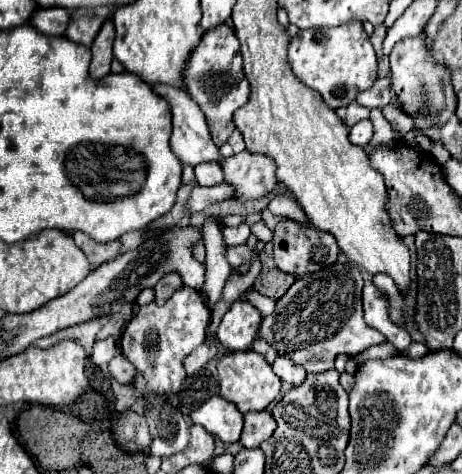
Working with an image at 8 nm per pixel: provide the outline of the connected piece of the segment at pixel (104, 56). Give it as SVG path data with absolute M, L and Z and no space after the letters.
M107 20L103 22L99 34L95 36L95 42L91 44L91 54L93 54L93 60L89 66L91 78L103 78L109 74L111 60L113 60L113 52L111 52L113 38L115 38L115 26L111 20Z

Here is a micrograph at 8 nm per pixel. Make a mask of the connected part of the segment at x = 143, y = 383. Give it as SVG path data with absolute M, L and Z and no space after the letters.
M191 288L175 290L173 296L163 306L159 306L157 302L139 306L137 314L125 326L119 340L121 354L137 368L135 382L131 382L133 392L139 396L147 396L151 392L157 394L179 392L179 386L187 378L183 360L199 344L203 344L209 320L211 320L209 306L205 304L203 296Z

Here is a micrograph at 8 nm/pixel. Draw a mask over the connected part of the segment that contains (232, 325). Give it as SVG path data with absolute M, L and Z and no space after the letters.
M237 300L223 316L217 328L217 340L233 352L249 350L251 342L257 336L259 322L261 322L261 312L253 304Z

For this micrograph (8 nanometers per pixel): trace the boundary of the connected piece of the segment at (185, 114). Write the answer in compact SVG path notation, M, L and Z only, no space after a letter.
M153 84L151 88L155 94L159 94L161 98L165 98L171 104L171 112L173 112L171 150L179 158L179 162L189 164L189 166L197 166L203 162L219 162L221 154L219 154L219 148L211 142L211 134L209 134L205 116L201 112L201 108L189 98L189 94L183 88L173 88L167 84Z

